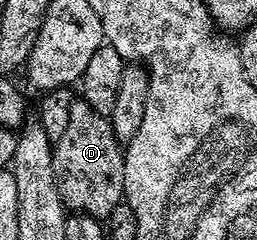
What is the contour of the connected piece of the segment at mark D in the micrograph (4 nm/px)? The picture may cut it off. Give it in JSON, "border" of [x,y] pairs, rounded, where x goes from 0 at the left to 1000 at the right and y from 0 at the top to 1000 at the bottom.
{"border":[[[300,408],[268,458],[265,533],[210,588],[210,742],[253,867],[409,917],[482,838],[482,621],[440,558],[428,496]]]}

